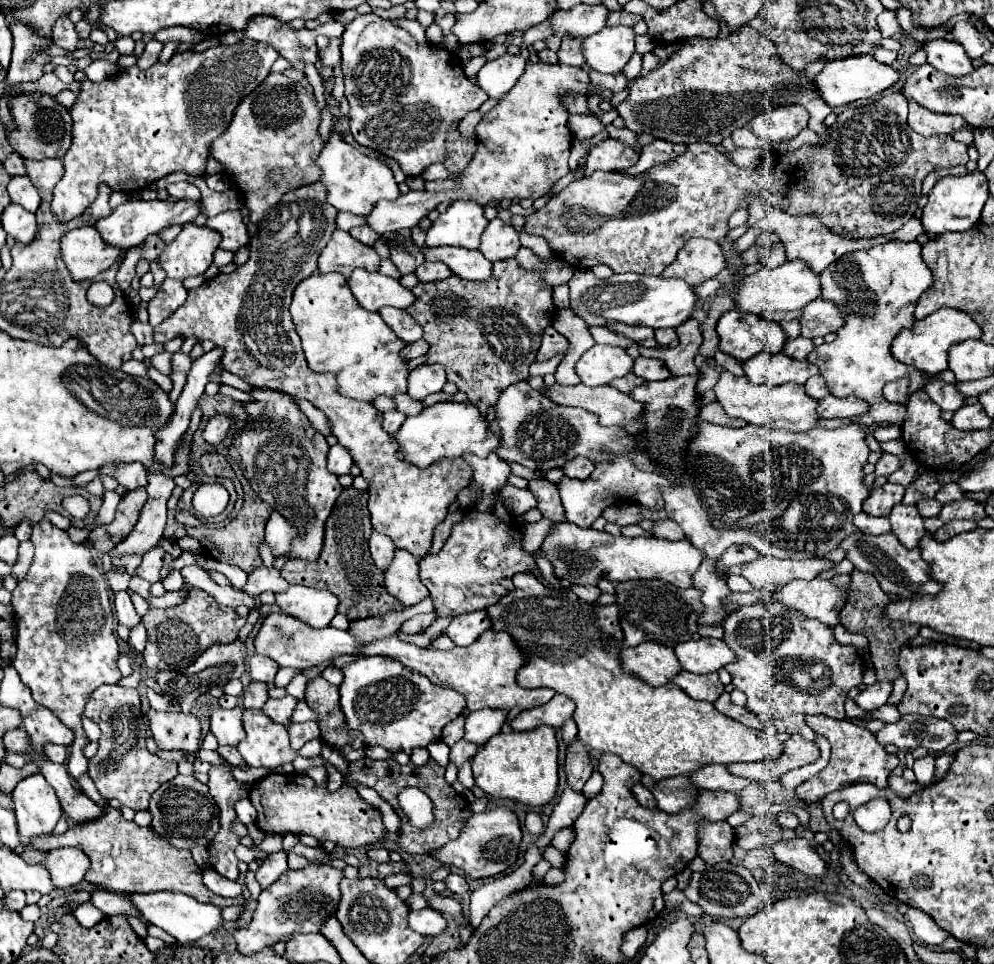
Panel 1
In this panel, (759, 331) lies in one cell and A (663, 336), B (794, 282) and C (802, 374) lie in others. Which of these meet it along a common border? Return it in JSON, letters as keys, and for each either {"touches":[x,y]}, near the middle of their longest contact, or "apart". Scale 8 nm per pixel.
{"A":"apart","B":{"touches":[749,312]},"C":{"touches":[762,351]}}

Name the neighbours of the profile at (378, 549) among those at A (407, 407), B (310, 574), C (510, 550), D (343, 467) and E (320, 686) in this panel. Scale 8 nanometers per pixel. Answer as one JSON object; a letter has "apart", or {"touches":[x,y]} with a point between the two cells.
{"A":"apart","B":{"touches":[372,556]},"C":"apart","D":"apart","E":"apart"}

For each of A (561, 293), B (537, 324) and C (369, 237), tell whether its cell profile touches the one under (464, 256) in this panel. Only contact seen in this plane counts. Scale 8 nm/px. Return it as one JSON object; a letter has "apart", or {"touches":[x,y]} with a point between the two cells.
{"A":"apart","B":{"touches":[469,279]},"C":"apart"}

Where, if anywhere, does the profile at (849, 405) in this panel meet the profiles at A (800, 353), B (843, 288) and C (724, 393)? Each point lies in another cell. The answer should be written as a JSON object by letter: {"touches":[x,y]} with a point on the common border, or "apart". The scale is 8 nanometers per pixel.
{"A":"apart","B":{"touches":[854,397]},"C":{"touches":[816,410]}}

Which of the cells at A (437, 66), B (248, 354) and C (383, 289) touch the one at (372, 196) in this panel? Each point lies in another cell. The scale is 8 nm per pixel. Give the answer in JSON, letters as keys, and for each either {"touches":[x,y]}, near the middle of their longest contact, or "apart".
{"A":{"touches":[349,111]},"B":{"touches":[326,198]},"C":"apart"}

